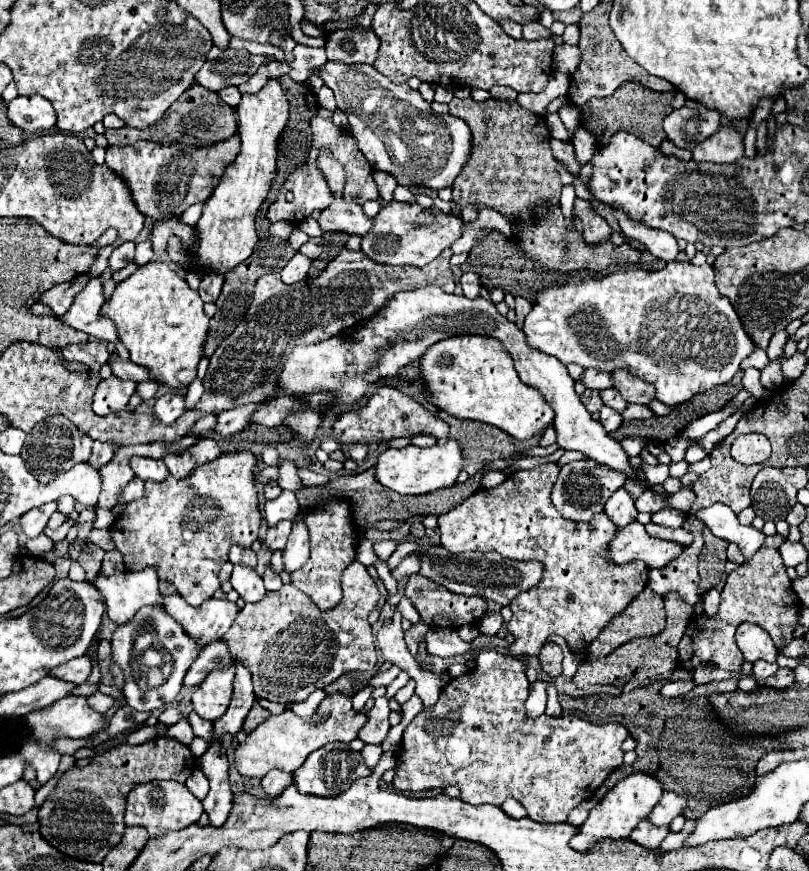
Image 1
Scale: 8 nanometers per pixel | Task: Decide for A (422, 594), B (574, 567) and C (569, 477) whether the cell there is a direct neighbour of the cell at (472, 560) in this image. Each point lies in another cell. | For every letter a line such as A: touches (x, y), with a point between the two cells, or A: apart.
A: touches (450, 589)
B: touches (504, 557)
C: apart

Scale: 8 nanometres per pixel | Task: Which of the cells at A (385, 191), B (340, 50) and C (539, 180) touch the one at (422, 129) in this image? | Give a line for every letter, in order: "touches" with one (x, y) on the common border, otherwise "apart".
A: touches (388, 173)
B: touches (350, 64)
C: touches (471, 143)

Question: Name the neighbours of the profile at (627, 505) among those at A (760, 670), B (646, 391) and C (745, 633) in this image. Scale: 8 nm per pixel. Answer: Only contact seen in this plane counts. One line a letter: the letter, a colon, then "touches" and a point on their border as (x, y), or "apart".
A: apart
B: apart
C: apart

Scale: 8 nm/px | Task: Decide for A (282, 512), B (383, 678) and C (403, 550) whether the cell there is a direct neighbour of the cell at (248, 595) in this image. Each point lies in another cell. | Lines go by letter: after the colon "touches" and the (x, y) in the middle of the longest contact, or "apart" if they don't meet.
A: apart
B: apart
C: apart

